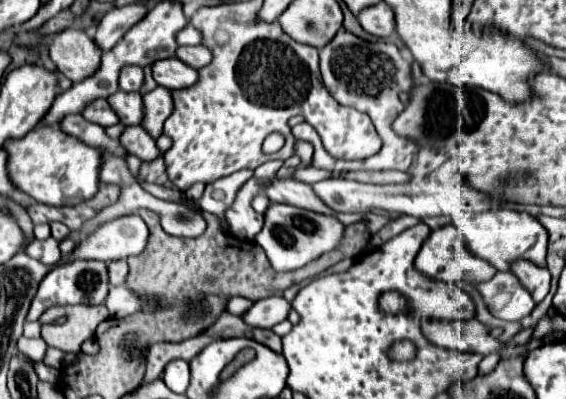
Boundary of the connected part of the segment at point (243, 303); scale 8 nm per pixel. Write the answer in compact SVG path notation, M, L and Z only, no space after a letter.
M232 296L232 298L228 298L227 303L226 310L237 316L242 316L242 314L254 304L252 300L241 296Z

